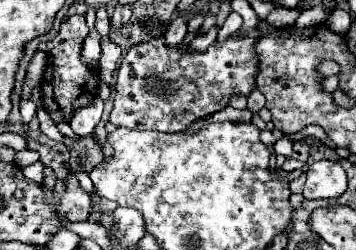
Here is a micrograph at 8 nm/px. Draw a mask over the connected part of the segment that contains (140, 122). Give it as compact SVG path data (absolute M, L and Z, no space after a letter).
M260 26L250 30L246 36L232 34L224 44L212 44L206 54L196 54L192 48L188 48L188 54L180 48L166 48L162 38L132 46L116 74L110 122L134 130L180 132L194 120L226 108L232 92L248 96L258 74L258 56L254 50L258 36Z

